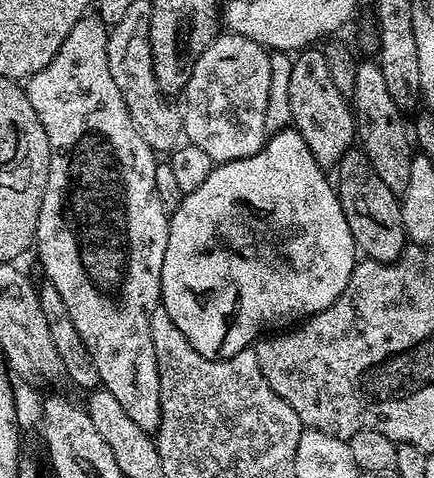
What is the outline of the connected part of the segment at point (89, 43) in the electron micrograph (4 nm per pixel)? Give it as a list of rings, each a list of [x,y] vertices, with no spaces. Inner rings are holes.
[[[97,16],[82,18],[74,25],[72,32],[68,32],[64,44],[60,44],[53,60],[44,68],[40,68],[40,72],[31,74],[24,86],[32,108],[36,108],[36,116],[40,124],[44,124],[44,132],[48,136],[50,145],[50,167],[44,200],[40,204],[36,251],[38,250],[38,258],[42,261],[45,277],[54,285],[56,292],[60,292],[60,297],[64,299],[64,305],[68,308],[68,316],[72,316],[72,324],[76,324],[76,332],[80,332],[80,340],[84,340],[96,364],[96,372],[100,372],[101,389],[112,392],[120,408],[124,408],[124,412],[128,412],[128,416],[136,424],[140,424],[140,428],[154,432],[160,424],[160,372],[156,364],[156,348],[152,348],[150,321],[152,312],[162,300],[160,276],[164,268],[164,248],[168,248],[170,214],[164,208],[164,204],[160,204],[160,192],[156,192],[156,176],[160,173],[160,166],[154,159],[157,158],[156,151],[144,141],[138,129],[132,124],[132,116],[128,116],[128,108],[120,96],[120,88],[116,88],[116,80],[112,80],[106,51],[107,37],[108,27],[101,18]]]

